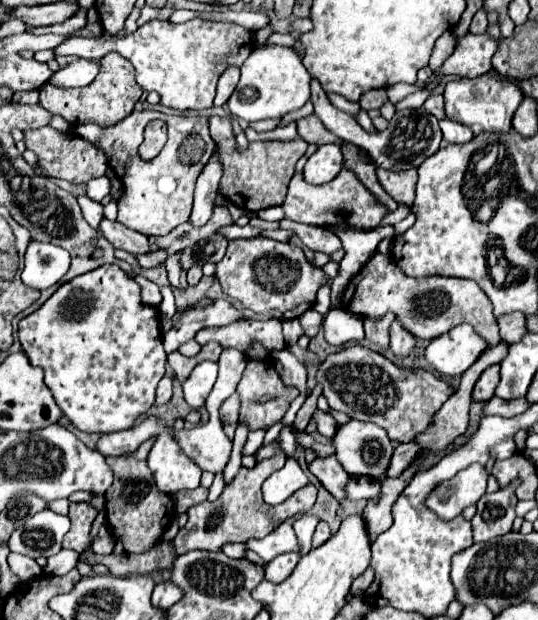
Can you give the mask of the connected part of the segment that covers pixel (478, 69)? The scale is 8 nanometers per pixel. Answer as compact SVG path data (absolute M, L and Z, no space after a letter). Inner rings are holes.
M467 34L459 40L455 52L445 60L445 64L435 70L435 74L445 72L461 78L477 78L491 70L491 56L495 54L495 50L497 42L487 34Z

